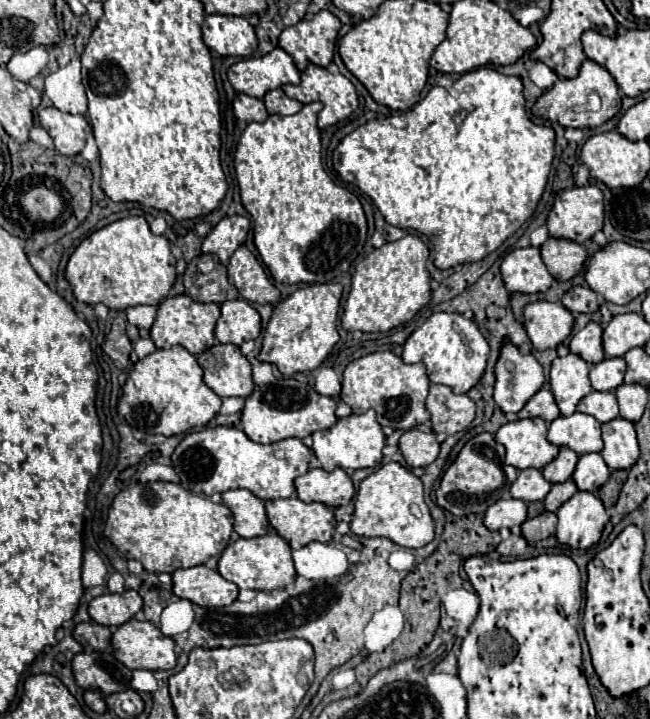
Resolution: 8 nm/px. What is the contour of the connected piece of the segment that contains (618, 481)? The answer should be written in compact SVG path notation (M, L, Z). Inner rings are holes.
M618 469L618 471L612 471L612 475L610 475L610 479L598 489L598 495L600 495L600 499L604 501L604 505L606 507L610 507L610 505L614 505L616 503L616 499L618 499L618 493L620 493L620 489L622 489L622 485L624 485L624 481L626 481L626 471L624 469Z

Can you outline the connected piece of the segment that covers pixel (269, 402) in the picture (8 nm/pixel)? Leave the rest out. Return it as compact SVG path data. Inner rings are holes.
M296 379L276 381L272 385L254 387L254 391L246 397L246 405L242 409L242 429L256 443L276 443L288 437L306 437L314 431L328 429L336 423L336 401L324 395L318 395L310 385L300 383Z

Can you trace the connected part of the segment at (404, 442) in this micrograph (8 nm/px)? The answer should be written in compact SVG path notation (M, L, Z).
M410 429L400 437L398 443L406 463L416 469L416 467L426 467L434 463L440 451L440 443L436 441L434 433L424 433L420 429Z

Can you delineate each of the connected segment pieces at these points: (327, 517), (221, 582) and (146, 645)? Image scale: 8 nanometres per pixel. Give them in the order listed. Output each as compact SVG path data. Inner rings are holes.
M298 497L266 501L270 525L292 549L300 549L310 541L328 543L334 533L334 513L324 503L302 503Z
M206 565L176 569L172 573L172 591L200 607L226 607L238 597L238 587Z
M130 619L112 635L114 657L128 669L174 669L176 645L150 621Z

